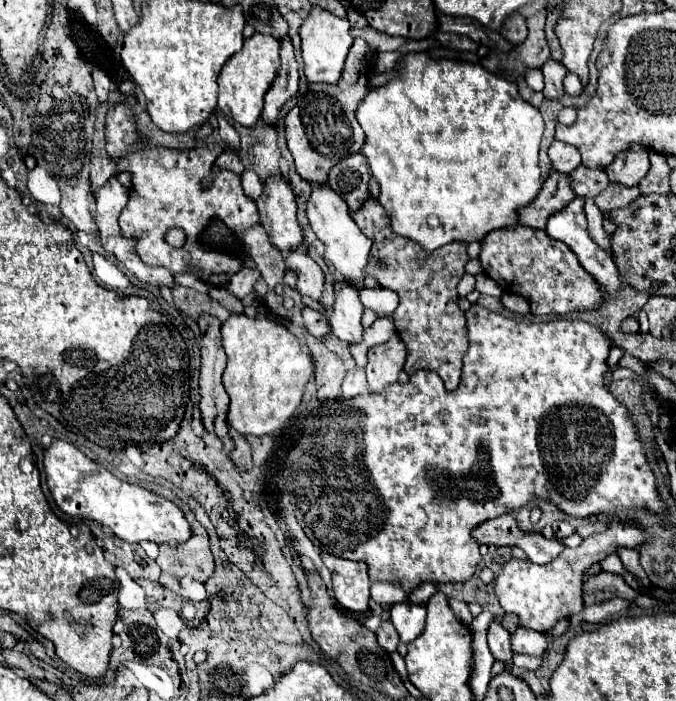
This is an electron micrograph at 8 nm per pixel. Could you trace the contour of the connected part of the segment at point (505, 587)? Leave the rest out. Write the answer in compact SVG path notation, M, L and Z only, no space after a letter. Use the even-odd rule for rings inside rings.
M610 521L604 535L592 535L584 539L576 549L564 549L560 557L546 565L536 565L530 561L518 561L510 559L502 571L498 573L498 581L494 581L496 597L504 611L512 611L520 617L520 625L546 633L550 631L558 619L572 617L582 611L582 573L590 565L606 559L610 553L616 553L620 547L638 549L646 541L646 531L636 527L634 523L626 523L624 527L618 527L618 521Z

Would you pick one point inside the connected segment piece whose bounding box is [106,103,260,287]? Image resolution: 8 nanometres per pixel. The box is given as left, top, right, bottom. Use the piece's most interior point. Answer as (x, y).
(166, 192)

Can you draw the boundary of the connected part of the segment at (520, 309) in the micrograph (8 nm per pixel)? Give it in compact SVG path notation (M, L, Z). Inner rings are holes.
M504 293L502 295L502 303L506 309L520 313L520 315L528 315L530 313L530 305L522 295L514 295L514 293Z

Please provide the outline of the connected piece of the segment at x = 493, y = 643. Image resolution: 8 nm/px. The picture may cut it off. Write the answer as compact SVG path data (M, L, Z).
M490 621L488 627L488 647L494 655L494 659L512 663L512 649L510 649L510 633L504 631L504 627L498 621Z

